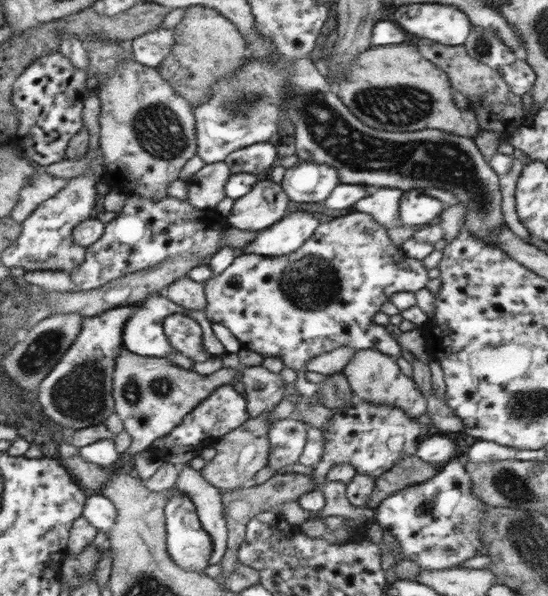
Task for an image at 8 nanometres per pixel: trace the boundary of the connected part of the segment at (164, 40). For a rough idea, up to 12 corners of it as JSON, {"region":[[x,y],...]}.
{"region":[[158,27],[132,40],[138,63],[157,68],[173,50],[175,29]]}

